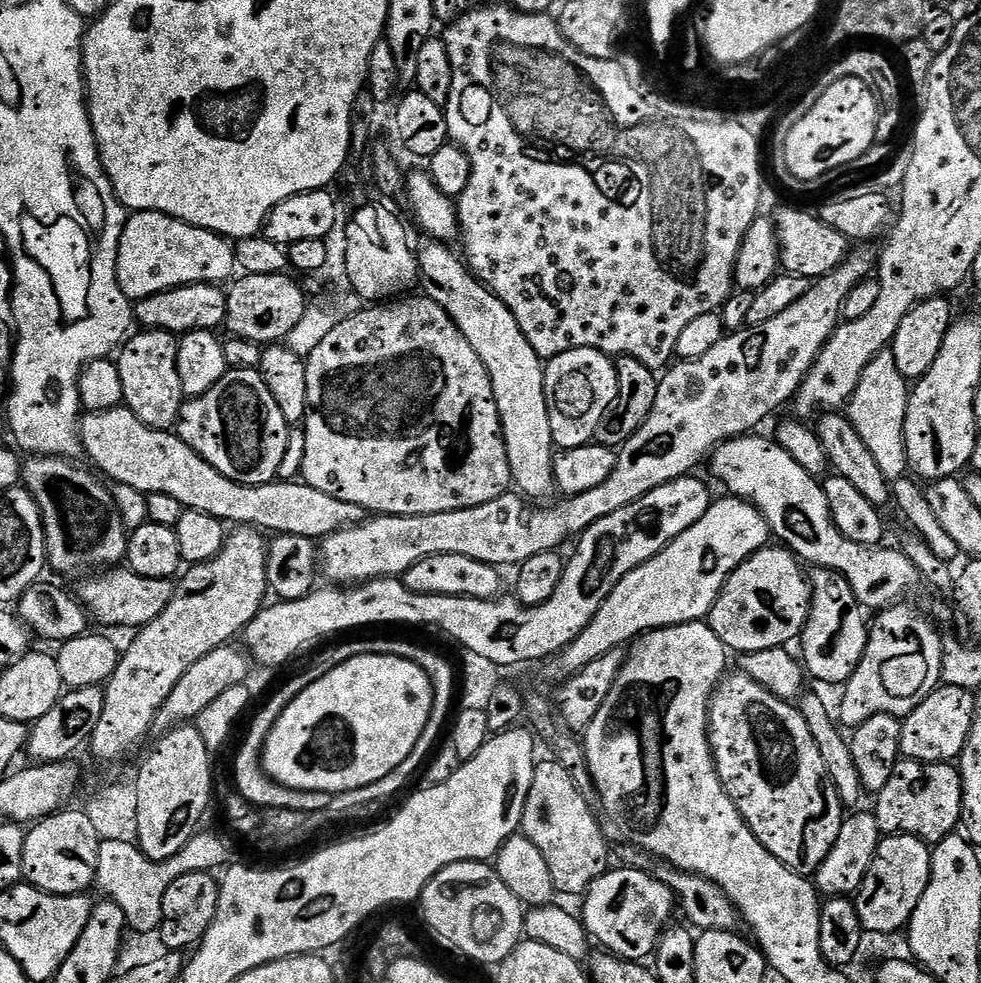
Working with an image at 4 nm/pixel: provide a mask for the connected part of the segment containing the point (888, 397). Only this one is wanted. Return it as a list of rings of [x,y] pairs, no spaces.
[[[890,350],[879,352],[862,370],[858,384],[846,405],[848,421],[858,430],[862,442],[866,442],[866,450],[878,462],[878,470],[889,482],[905,479],[909,471],[906,454],[906,410],[910,395],[909,381],[898,370],[898,362],[894,362],[894,354]]]

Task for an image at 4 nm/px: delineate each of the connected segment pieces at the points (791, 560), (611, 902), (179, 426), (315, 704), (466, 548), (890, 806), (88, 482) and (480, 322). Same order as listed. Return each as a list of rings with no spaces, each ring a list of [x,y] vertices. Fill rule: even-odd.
[[[765,546],[755,552],[749,560],[744,560],[728,576],[724,588],[718,594],[706,623],[723,642],[724,647],[736,654],[783,648],[791,645],[799,637],[804,624],[808,621],[808,611],[812,605],[812,586],[801,561],[795,552],[783,547]]]
[[[623,866],[613,867],[604,872],[597,880],[588,887],[588,891],[582,897],[584,912],[582,919],[584,927],[587,928],[589,937],[600,943],[601,949],[607,950],[613,956],[619,956],[622,960],[633,962],[644,962],[655,953],[657,944],[664,934],[665,928],[673,923],[672,911],[677,911],[676,894],[670,890],[670,886],[662,886],[658,878],[646,874],[642,870],[625,868]]]
[[[234,368],[206,394],[185,399],[174,432],[226,478],[239,484],[270,484],[277,479],[278,465],[286,454],[289,427],[259,371]]]
[[[367,651],[362,656],[355,656],[334,668],[329,668],[325,676],[318,678],[318,682],[306,686],[306,690],[302,690],[302,694],[298,694],[298,698],[294,698],[294,702],[290,702],[290,706],[286,706],[286,710],[270,730],[268,741],[264,744],[264,770],[278,782],[282,782],[282,786],[290,786],[294,790],[318,790],[335,794],[370,786],[371,783],[386,778],[386,774],[398,770],[398,766],[402,766],[402,762],[406,762],[406,758],[410,758],[410,750],[414,750],[414,746],[418,746],[418,738],[422,738],[422,730],[426,730],[426,720],[430,718],[431,709],[432,683],[422,666],[418,666],[406,658],[380,656],[377,652]]]
[[[853,251],[834,271],[819,277],[782,314],[762,322],[761,325],[729,331],[720,339],[718,346],[706,350],[702,358],[673,363],[659,377],[658,394],[654,398],[654,406],[646,422],[642,422],[640,429],[619,449],[614,470],[610,470],[610,478],[606,478],[602,486],[594,486],[594,490],[586,490],[586,494],[561,499],[561,504],[552,504],[549,508],[533,506],[523,495],[509,490],[494,498],[494,502],[482,502],[482,506],[473,508],[425,516],[377,515],[375,518],[365,518],[360,524],[324,537],[318,548],[323,575],[325,572],[332,579],[329,581],[336,586],[355,586],[365,584],[367,580],[381,578],[400,578],[406,569],[422,558],[441,554],[458,554],[491,564],[497,570],[505,570],[504,568],[510,567],[511,564],[524,564],[534,555],[563,549],[562,546],[567,540],[575,541],[586,529],[594,526],[598,518],[606,518],[606,514],[614,514],[614,510],[622,510],[622,506],[638,502],[638,498],[650,494],[650,490],[658,490],[658,486],[666,486],[666,482],[674,482],[678,478],[695,473],[703,456],[705,459],[725,440],[755,433],[759,429],[756,427],[771,412],[778,411],[787,400],[789,403],[799,392],[804,375],[812,368],[812,363],[824,349],[824,344],[841,323],[840,307],[844,304],[846,294],[850,294],[850,290],[854,290],[858,282],[869,279],[871,272],[868,271],[871,268],[873,271],[873,261],[871,264],[862,253]]]
[[[901,759],[894,765],[890,780],[875,793],[874,815],[881,833],[916,836],[935,846],[957,831],[964,811],[964,791],[959,767],[948,762],[923,764],[920,760]]]
[[[33,455],[23,461],[22,484],[40,507],[40,513],[44,519],[46,560],[51,571],[53,568],[54,571],[61,572],[64,576],[80,578],[85,574],[95,574],[119,565],[127,557],[130,532],[124,527],[117,497],[107,488],[109,485],[95,471],[87,472],[82,465],[76,463],[80,462],[62,456]]]
[[[428,242],[424,249],[419,249],[419,287],[423,295],[429,300],[438,302],[438,306],[446,310],[454,326],[458,326],[466,342],[474,346],[478,358],[486,366],[494,390],[494,404],[498,406],[500,425],[506,442],[506,454],[512,471],[512,483],[525,497],[536,502],[543,501],[540,500],[543,496],[554,492],[556,483],[552,469],[554,445],[550,430],[550,414],[546,410],[546,394],[544,393],[544,364],[540,355],[534,350],[534,346],[526,342],[526,334],[522,334],[514,314],[510,314],[508,307],[485,284],[480,283],[480,279],[472,273],[467,263],[459,255],[456,257],[448,248],[451,247],[444,242]]]

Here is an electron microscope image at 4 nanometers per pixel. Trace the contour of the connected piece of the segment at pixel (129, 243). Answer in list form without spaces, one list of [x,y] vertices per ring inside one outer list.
[[[132,212],[124,224],[118,246],[116,277],[122,294],[126,294],[129,300],[135,302],[187,284],[223,285],[224,280],[233,279],[232,271],[237,271],[237,268],[238,261],[233,245],[218,233],[205,228],[196,228],[192,224],[176,220],[173,216],[167,216],[161,212]]]

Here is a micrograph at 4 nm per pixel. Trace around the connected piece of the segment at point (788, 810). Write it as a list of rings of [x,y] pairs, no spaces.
[[[739,670],[733,672],[733,676],[732,673],[725,675],[720,685],[717,686],[712,701],[708,703],[708,741],[712,747],[716,773],[726,794],[734,802],[734,806],[740,811],[742,818],[748,823],[748,828],[758,838],[758,842],[762,842],[762,846],[766,846],[766,850],[770,854],[774,854],[774,858],[781,860],[791,872],[796,872],[799,876],[811,877],[822,866],[826,854],[830,854],[834,842],[838,842],[838,834],[846,819],[846,808],[840,801],[839,792],[835,788],[834,782],[828,776],[826,764],[822,760],[821,751],[818,750],[818,744],[814,742],[810,727],[806,724],[806,719],[803,718],[797,705],[768,692],[766,686],[754,682],[754,678],[750,678],[746,673]]]

